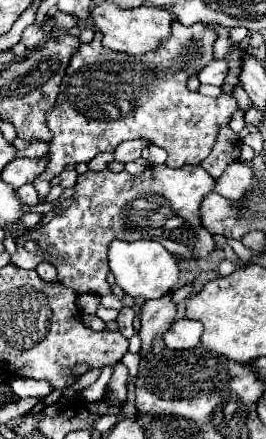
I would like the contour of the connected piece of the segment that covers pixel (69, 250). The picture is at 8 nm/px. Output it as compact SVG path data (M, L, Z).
M153 165L147 167L141 175L129 175L127 171L111 173L111 171L87 171L77 177L77 191L75 191L75 205L67 207L61 215L55 215L47 225L35 229L29 239L37 241L39 247L53 257L59 257L57 273L59 283L65 287L75 289L77 293L93 293L93 295L111 295L111 287L105 281L109 267L107 267L107 249L113 239L137 241L137 239L153 239L159 241L169 253L181 255L183 259L205 259L213 249L213 237L203 227L199 209L201 201L207 193L213 191L213 177L205 173L201 165L183 165L179 169L171 169L167 165Z

